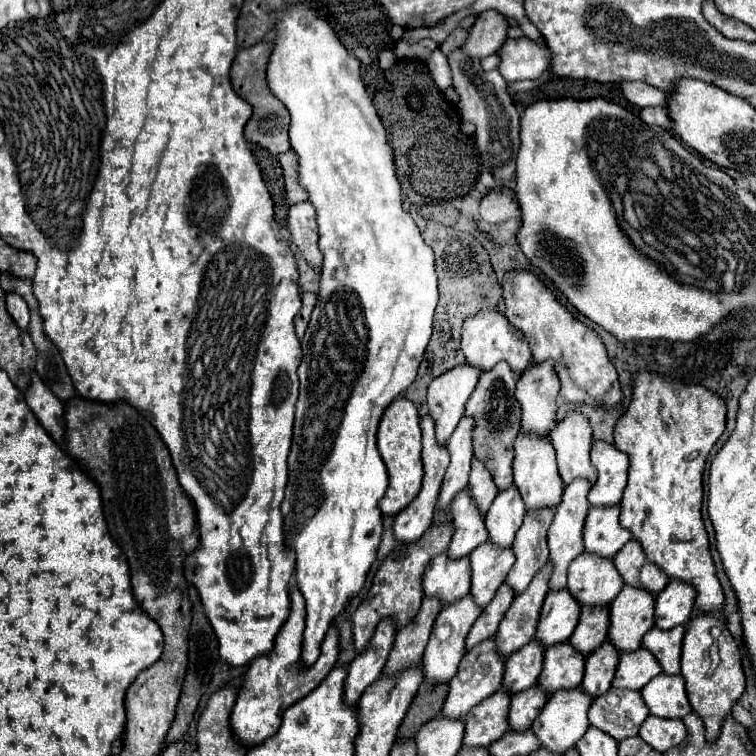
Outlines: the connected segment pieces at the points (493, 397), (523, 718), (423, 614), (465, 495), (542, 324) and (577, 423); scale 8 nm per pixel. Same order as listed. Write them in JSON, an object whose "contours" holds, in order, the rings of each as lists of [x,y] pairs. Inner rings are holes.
{"contours":[[[[503,360],[491,370],[483,372],[475,392],[471,394],[465,416],[477,416],[477,426],[473,428],[475,438],[475,454],[481,454],[481,458],[491,458],[489,466],[493,466],[493,478],[497,478],[499,490],[505,490],[505,486],[511,486],[513,474],[511,474],[511,462],[513,462],[513,442],[521,428],[521,406],[515,400],[515,372],[511,366]]],[[[533,686],[523,690],[521,694],[513,694],[511,698],[511,710],[509,710],[509,724],[511,730],[525,730],[533,724],[533,720],[539,716],[541,708],[545,706],[549,694],[541,690],[541,686]]],[[[423,598],[423,604],[419,608],[419,614],[403,628],[399,628],[395,636],[393,650],[389,654],[389,660],[385,664],[385,674],[395,674],[399,670],[405,670],[409,666],[417,666],[421,662],[421,654],[427,646],[427,640],[433,630],[433,622],[437,614],[441,612],[441,600],[439,598]]],[[[465,486],[451,504],[451,520],[455,522],[455,534],[449,544],[449,558],[469,556],[481,542],[489,538],[485,528],[485,516],[479,512],[469,486]]],[[[509,270],[503,278],[503,300],[509,322],[523,332],[535,362],[555,362],[555,370],[561,380],[561,396],[565,402],[605,408],[613,408],[621,402],[617,370],[611,364],[601,338],[579,318],[575,318],[535,274],[527,270]]],[[[567,412],[567,416],[557,422],[551,430],[551,442],[557,452],[559,474],[563,484],[573,482],[575,478],[597,478],[593,464],[589,460],[589,450],[593,444],[593,432],[589,420],[581,412]]]]}

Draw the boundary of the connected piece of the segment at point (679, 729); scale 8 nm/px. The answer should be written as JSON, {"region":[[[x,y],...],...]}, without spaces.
{"region":[[[649,716],[643,722],[639,736],[655,750],[667,752],[669,748],[679,746],[683,742],[683,738],[687,736],[687,732],[685,732],[683,720],[667,720],[667,718]]]}

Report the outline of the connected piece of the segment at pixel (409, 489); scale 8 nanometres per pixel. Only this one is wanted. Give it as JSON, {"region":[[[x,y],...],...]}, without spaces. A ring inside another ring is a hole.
{"region":[[[395,398],[387,406],[379,422],[377,444],[387,466],[387,474],[389,474],[389,486],[385,490],[385,496],[381,498],[379,508],[383,514],[393,516],[393,514],[399,514],[399,510],[403,510],[417,496],[417,492],[421,490],[421,480],[423,480],[419,412],[413,402],[409,402],[407,398]]]}

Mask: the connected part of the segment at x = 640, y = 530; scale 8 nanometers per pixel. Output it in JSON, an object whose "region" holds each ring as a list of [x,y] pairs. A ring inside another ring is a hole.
{"region":[[[639,370],[633,376],[633,398],[627,412],[615,424],[615,446],[629,456],[629,482],[621,500],[621,526],[631,530],[633,538],[643,544],[647,558],[657,564],[671,580],[683,580],[695,586],[699,612],[719,610],[723,590],[715,574],[709,552],[709,538],[701,518],[703,504],[703,468],[715,442],[725,432],[725,402],[711,390],[695,384],[683,384],[655,370]]]}

